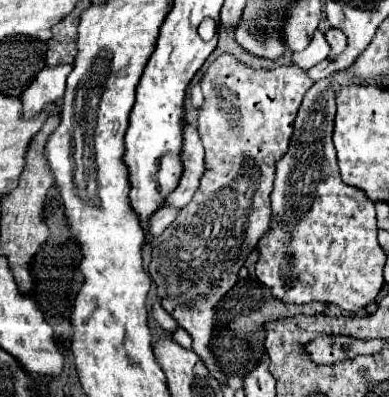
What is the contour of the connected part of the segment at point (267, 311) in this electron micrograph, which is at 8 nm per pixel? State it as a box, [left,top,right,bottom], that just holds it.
[211,280,327,378]

